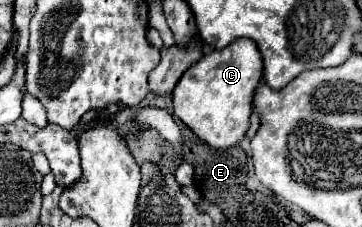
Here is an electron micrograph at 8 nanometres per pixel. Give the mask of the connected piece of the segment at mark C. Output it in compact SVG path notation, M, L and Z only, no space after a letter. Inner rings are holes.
M238 39L220 51L204 55L176 83L172 91L174 115L212 149L236 145L250 125L252 93L262 79L262 55L250 39Z

